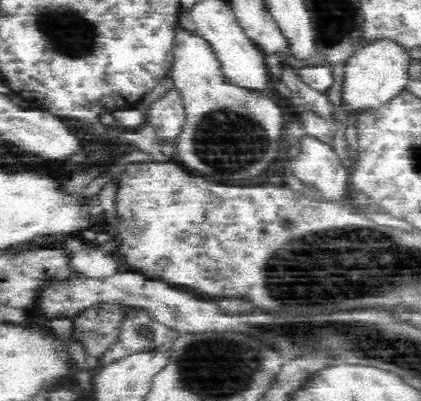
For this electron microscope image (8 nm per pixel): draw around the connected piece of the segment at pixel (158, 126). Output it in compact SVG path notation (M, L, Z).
M178 87L167 88L146 110L145 116L155 128L155 135L174 144L185 118L185 108Z

